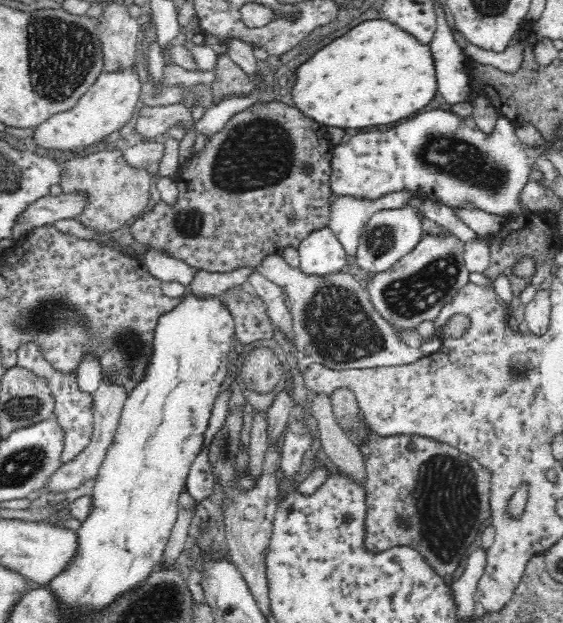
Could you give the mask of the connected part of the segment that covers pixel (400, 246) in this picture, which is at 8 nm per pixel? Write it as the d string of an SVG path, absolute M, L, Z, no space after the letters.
M411 197L404 209L380 211L370 218L363 235L360 237L357 248L357 263L360 271L366 271L370 278L374 278L376 273L382 273L392 268L396 261L402 260L420 243L420 239L424 235L422 232L422 220L428 218L448 230L448 232L456 235L464 243L476 240L476 242L484 242L484 244L489 245L490 237L476 234L471 224L464 223L461 219L456 218L452 208L430 198Z

